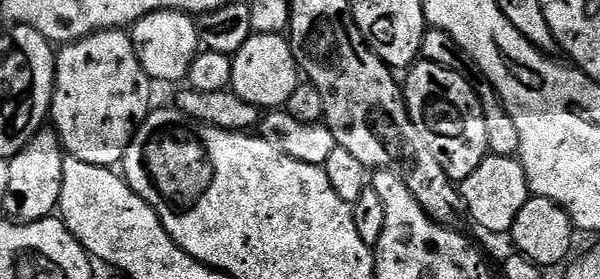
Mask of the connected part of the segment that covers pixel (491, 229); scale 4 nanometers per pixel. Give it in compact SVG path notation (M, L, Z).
M487 153L486 159L460 184L460 193L469 221L474 221L482 230L490 234L509 235L516 224L516 216L520 216L520 208L532 197L530 185L521 161L517 157L496 156Z

